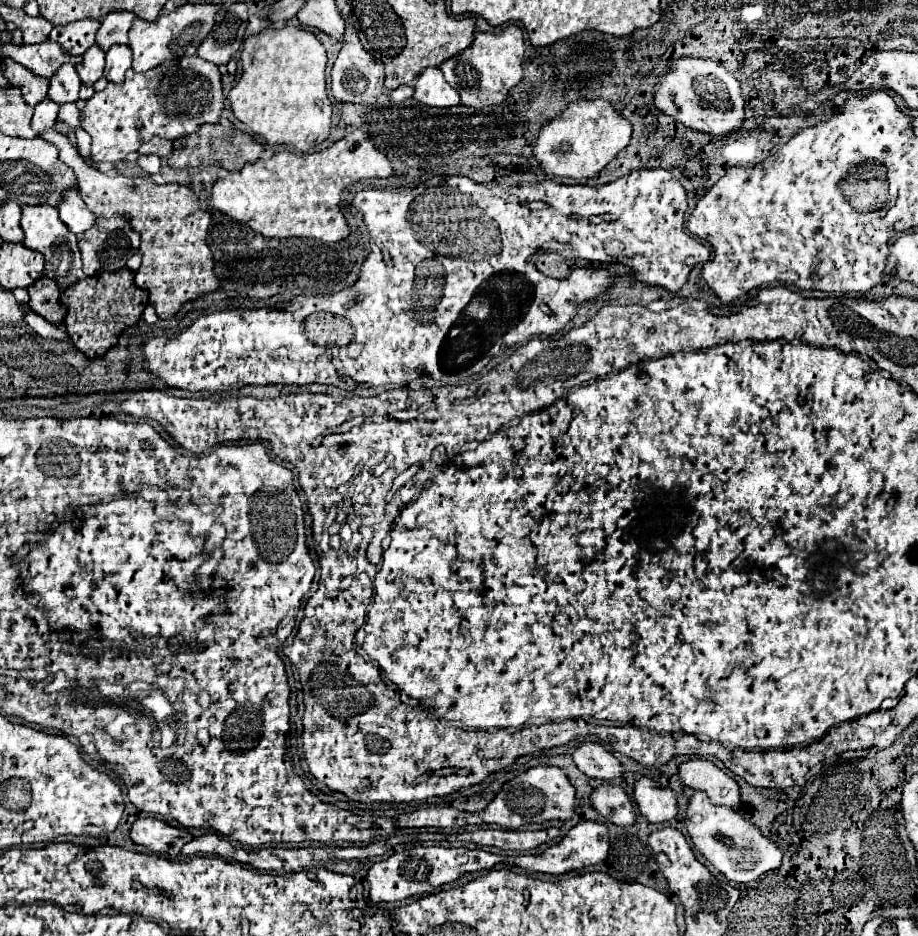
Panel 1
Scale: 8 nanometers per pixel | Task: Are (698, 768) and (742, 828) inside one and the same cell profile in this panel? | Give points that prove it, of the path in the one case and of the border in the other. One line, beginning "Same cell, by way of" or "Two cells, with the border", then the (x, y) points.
Two cells, with the border (694, 791), (706, 793), (713, 804), (735, 810), (738, 809)

